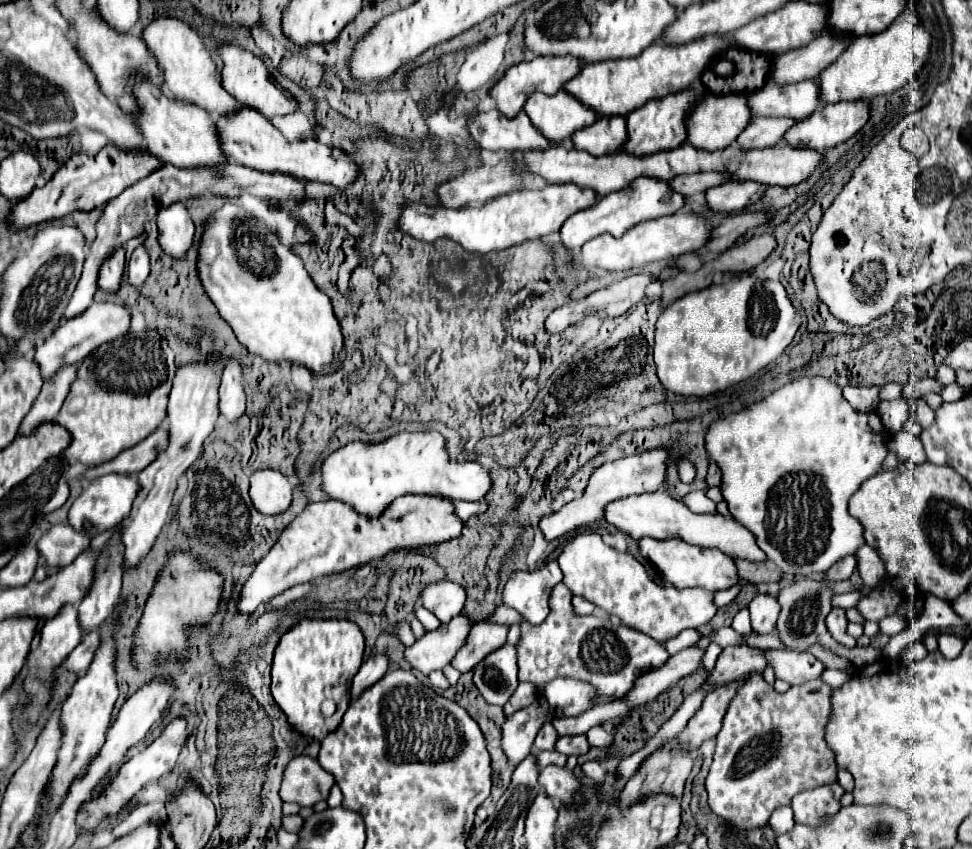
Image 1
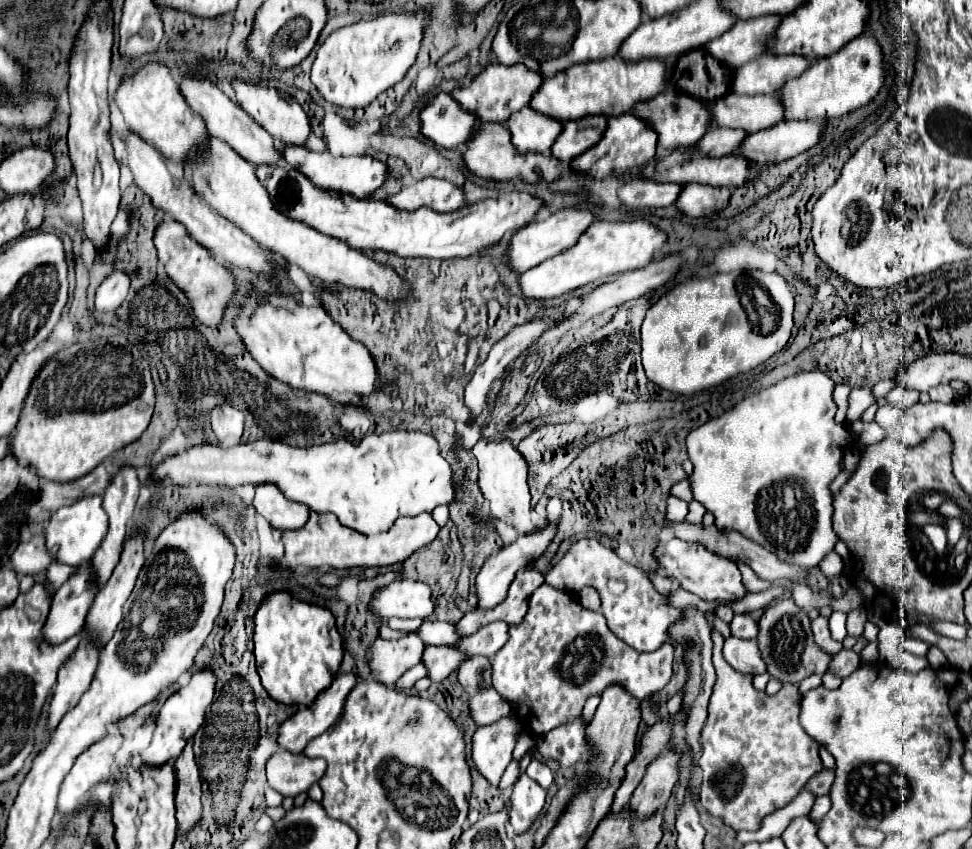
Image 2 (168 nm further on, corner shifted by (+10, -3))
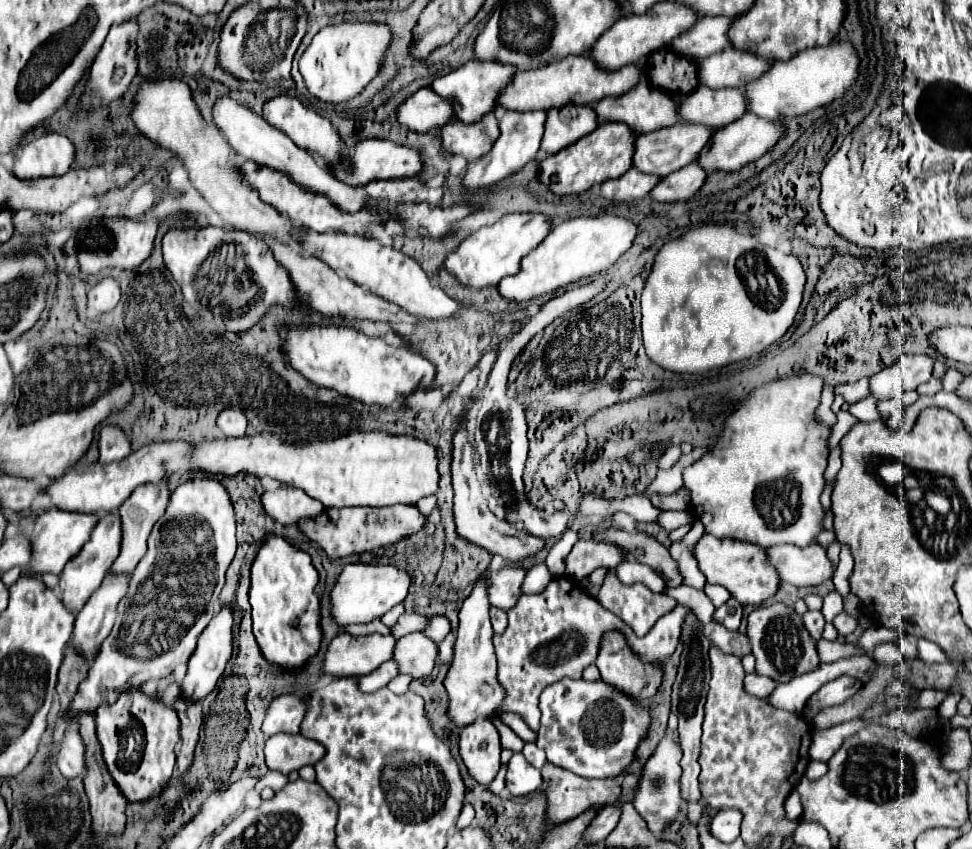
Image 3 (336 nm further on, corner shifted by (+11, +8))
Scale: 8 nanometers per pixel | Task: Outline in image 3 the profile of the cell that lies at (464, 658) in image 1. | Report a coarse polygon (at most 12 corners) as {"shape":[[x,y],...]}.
{"shape":[[422,633],[396,641],[400,673],[428,677],[438,645]]}

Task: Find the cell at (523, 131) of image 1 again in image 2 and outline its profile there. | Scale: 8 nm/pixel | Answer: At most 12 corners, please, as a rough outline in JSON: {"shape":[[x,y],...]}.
{"shape":[[445,92],[421,112],[421,132],[457,148],[479,124]]}

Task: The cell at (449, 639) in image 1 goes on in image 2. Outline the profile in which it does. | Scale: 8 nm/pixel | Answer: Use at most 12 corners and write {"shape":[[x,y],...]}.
{"shape":[[417,632],[375,640],[369,666],[393,686],[421,664],[425,642]]}

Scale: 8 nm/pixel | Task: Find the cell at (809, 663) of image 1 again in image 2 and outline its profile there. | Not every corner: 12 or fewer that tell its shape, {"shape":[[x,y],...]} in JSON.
{"shape":[[727,638],[725,660],[739,672],[765,674],[755,640]]}

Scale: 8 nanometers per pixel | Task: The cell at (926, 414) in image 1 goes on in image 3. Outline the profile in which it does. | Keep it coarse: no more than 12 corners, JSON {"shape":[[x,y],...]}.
{"shape":[[872,395],[850,405],[858,421],[878,421],[876,399]]}

